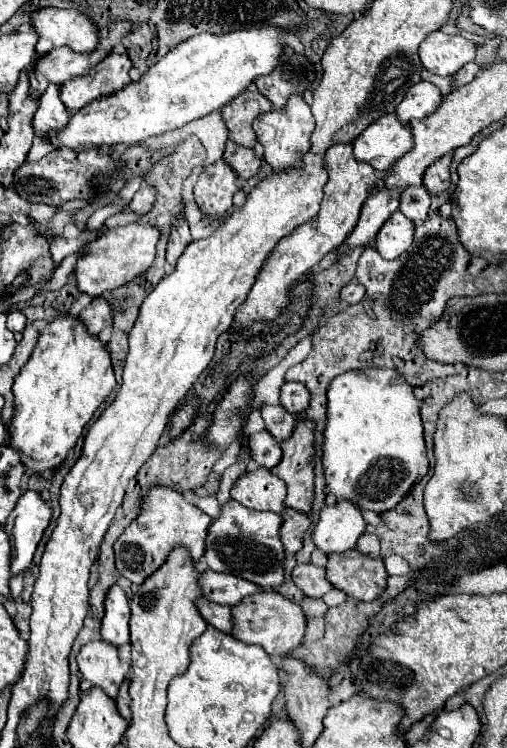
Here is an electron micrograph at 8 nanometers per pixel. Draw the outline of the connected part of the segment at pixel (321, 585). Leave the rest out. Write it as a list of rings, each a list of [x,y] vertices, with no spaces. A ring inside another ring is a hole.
[[[314,564],[296,566],[292,570],[292,580],[310,598],[322,598],[326,592],[330,592],[334,588],[332,582],[326,578],[326,570],[320,566],[314,566]]]

